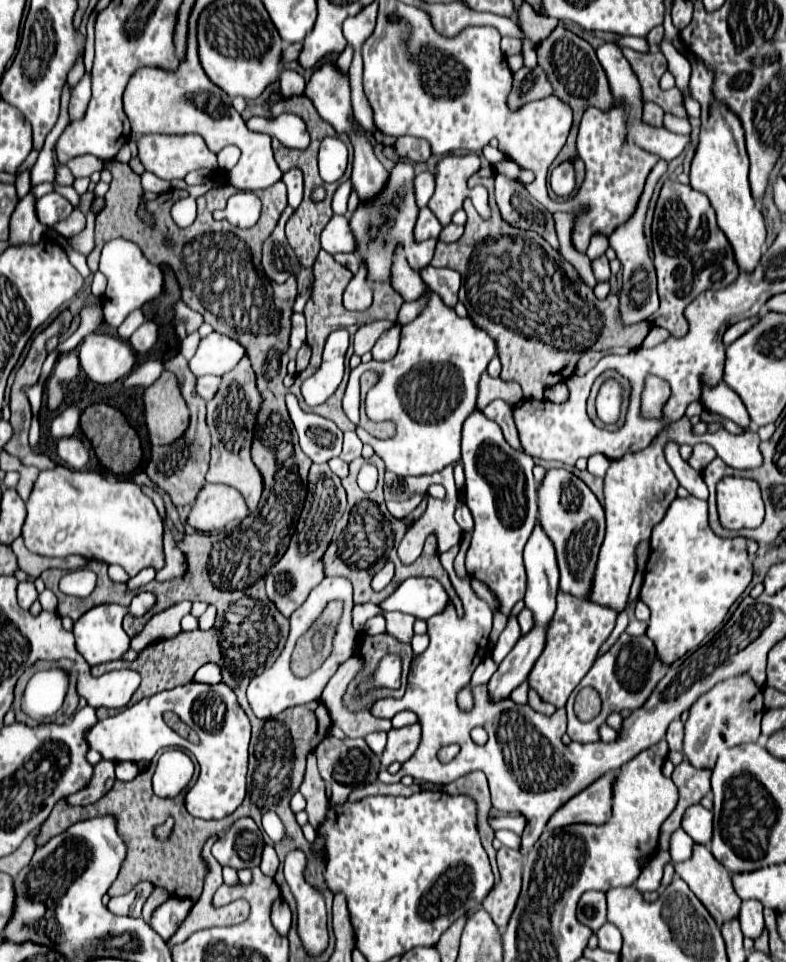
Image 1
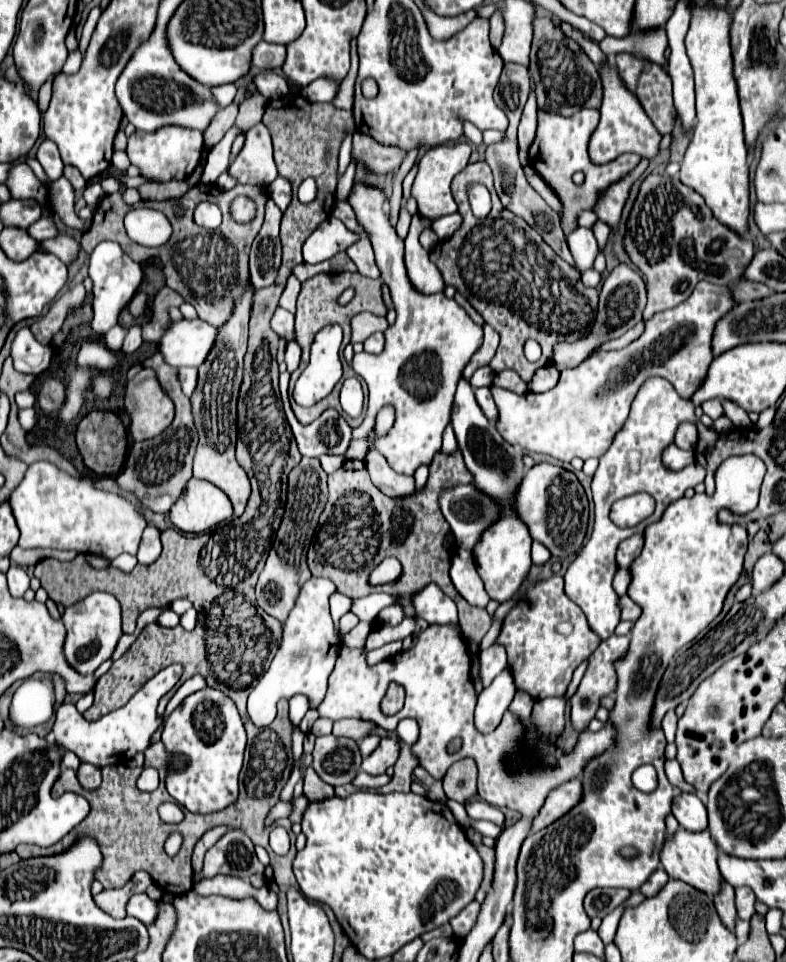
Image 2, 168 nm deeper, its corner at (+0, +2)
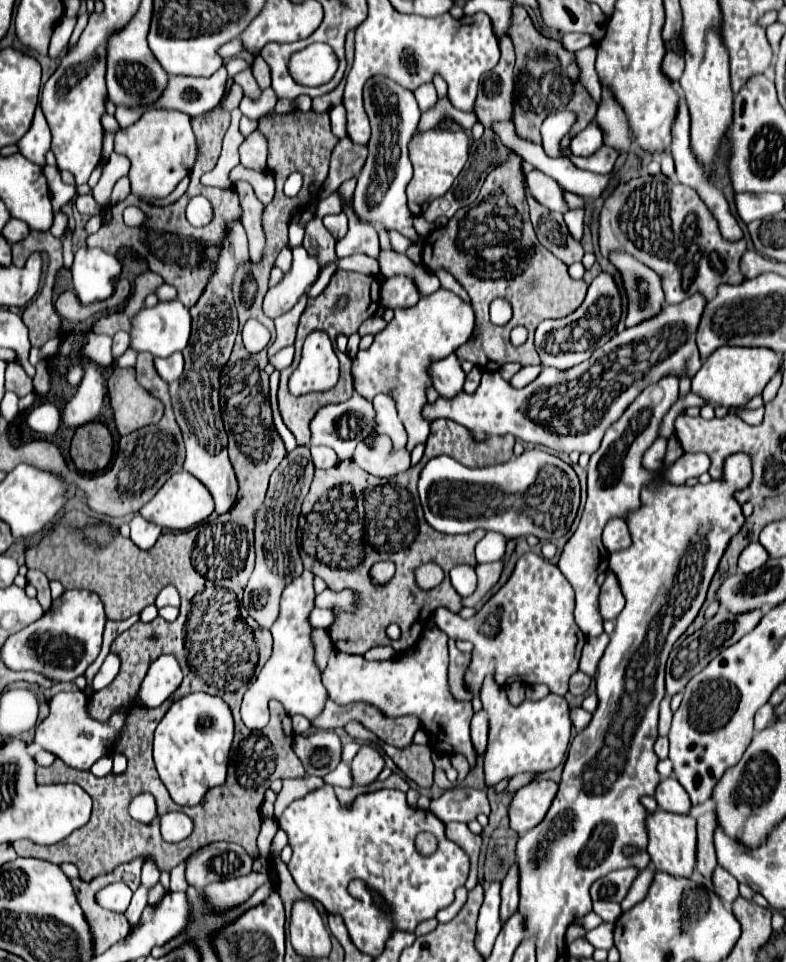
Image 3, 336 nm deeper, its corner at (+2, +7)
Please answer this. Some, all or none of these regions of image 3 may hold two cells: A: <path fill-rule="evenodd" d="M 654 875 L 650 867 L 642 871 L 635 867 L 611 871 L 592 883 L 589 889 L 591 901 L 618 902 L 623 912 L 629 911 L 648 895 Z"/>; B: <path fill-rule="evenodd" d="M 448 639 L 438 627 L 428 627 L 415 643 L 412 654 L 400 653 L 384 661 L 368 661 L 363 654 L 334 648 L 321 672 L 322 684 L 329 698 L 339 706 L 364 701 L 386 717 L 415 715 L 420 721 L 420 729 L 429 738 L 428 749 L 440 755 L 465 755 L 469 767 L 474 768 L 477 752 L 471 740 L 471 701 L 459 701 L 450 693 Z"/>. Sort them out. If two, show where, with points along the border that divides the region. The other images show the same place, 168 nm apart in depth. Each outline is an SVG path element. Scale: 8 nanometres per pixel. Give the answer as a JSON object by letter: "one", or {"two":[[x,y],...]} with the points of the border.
{"A":{"two":[[639,871],[631,882],[629,889],[618,903]]},"B":"one"}

